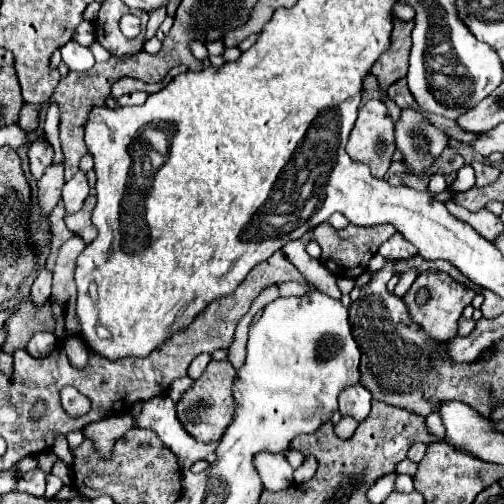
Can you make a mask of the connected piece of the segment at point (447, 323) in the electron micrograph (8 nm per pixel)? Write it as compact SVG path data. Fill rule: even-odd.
M428 272L428 274L418 276L418 280L412 284L410 292L404 296L404 302L410 308L412 320L416 324L420 324L424 328L424 332L428 336L432 336L434 340L446 342L446 340L456 336L456 328L458 328L456 322L458 322L458 318L462 314L462 284L454 282L448 274L444 274L444 272ZM422 288L428 290L428 300L424 304L418 304L416 302L416 294Z

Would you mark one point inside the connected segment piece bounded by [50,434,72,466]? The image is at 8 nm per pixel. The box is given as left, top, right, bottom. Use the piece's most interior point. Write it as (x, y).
(60, 448)

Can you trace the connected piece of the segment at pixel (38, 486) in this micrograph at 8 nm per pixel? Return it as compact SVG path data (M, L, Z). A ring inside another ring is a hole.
M40 468L28 472L16 484L18 492L26 492L26 494L32 494L32 496L44 496L44 488L46 488L46 472L42 472Z

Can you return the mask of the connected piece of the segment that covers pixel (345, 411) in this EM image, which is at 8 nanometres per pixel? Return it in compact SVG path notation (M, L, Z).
M362 384L348 386L338 396L338 412L342 416L352 416L358 422L362 422L368 416L370 406L372 406L372 396Z

